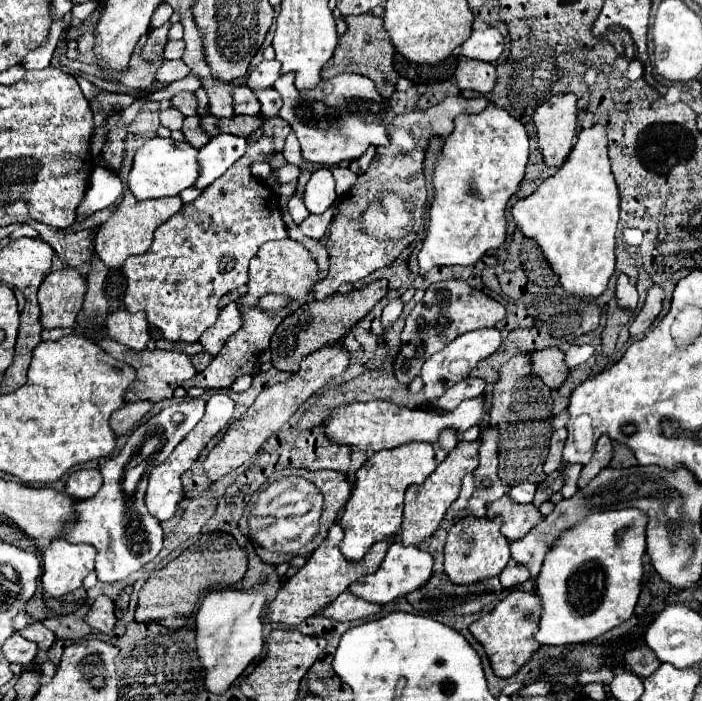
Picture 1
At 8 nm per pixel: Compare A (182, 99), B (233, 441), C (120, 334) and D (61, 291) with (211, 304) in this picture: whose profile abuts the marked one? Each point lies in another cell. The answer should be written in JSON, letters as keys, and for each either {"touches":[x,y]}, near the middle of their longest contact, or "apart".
{"A":"apart","B":"apart","C":{"touches":[138,311]},"D":"apart"}

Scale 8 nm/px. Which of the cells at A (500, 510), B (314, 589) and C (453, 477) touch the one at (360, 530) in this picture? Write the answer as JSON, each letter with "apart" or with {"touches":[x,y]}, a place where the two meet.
{"A":"apart","B":{"touches":[368,550]},"C":{"touches":[404,498]}}

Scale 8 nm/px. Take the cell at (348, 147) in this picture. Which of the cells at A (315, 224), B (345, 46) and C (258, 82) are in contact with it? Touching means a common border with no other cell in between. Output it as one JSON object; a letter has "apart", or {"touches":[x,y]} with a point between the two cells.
{"A":"apart","B":{"touches":[363,76]},"C":{"touches":[275,80]}}

